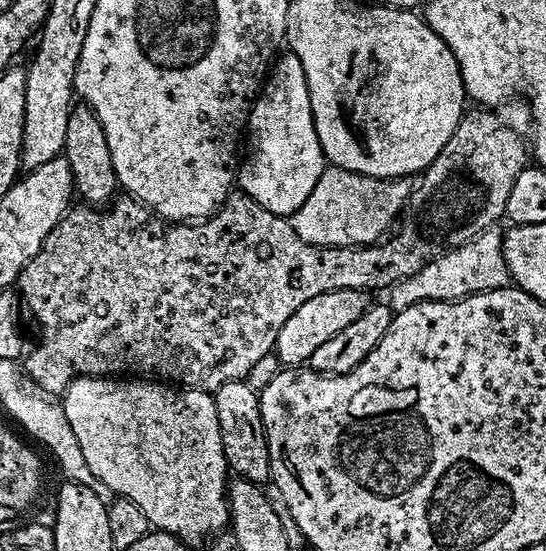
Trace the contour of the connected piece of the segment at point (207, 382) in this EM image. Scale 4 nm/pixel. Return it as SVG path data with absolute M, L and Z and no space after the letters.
M486 108L470 109L463 113L462 119L456 124L456 132L452 132L452 136L448 140L448 144L444 144L440 156L436 156L436 160L432 160L430 167L422 171L420 177L413 183L410 197L402 207L402 213L397 219L392 233L385 240L379 240L368 246L313 246L308 244L304 240L300 240L300 236L296 236L293 221L287 220L281 214L268 212L268 208L260 208L260 204L256 204L256 200L252 200L241 192L230 193L225 202L217 207L209 218L195 221L193 224L167 222L166 219L158 217L154 211L143 206L138 199L129 196L115 197L109 203L108 209L95 208L85 204L78 204L78 207L75 205L73 208L67 209L61 220L52 228L52 232L48 232L48 236L44 236L44 244L40 244L40 250L36 252L36 256L32 256L32 260L28 260L28 264L24 264L16 283L21 305L25 309L26 306L30 309L30 314L34 317L35 324L38 325L38 343L31 350L29 347L24 358L26 375L45 394L51 396L65 394L70 383L80 377L141 376L146 380L157 380L173 384L178 388L207 392L219 390L221 386L229 382L249 379L250 370L256 369L266 357L271 357L276 336L280 332L280 328L284 328L284 320L288 320L288 316L292 316L292 312L296 312L296 308L300 308L300 304L312 300L312 296L320 296L324 292L336 292L340 288L356 288L367 292L393 288L404 279L411 278L416 272L420 272L420 268L424 268L434 259L442 257L446 251L455 250L457 246L471 242L477 234L483 234L486 230L491 229L495 225L494 221L505 215L508 191L512 188L516 176L520 176L520 172L528 164L528 146L527 143L526 146L522 143L522 138L516 131L509 130L494 115L497 113Z

